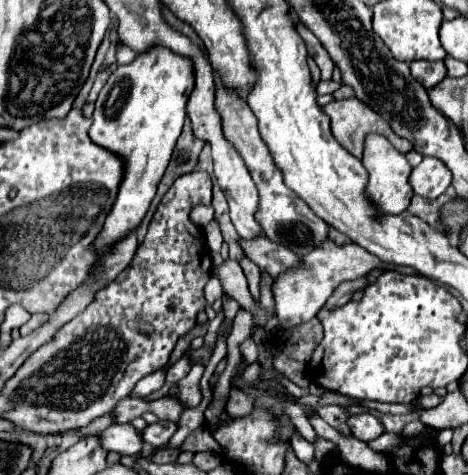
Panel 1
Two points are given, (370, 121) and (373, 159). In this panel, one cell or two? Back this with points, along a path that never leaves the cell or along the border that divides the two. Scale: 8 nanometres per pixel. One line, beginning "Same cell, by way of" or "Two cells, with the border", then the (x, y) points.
Two cells, with the border (361, 159), (364, 151), (364, 142), (370, 134), (385, 136), (396, 150), (406, 155)

